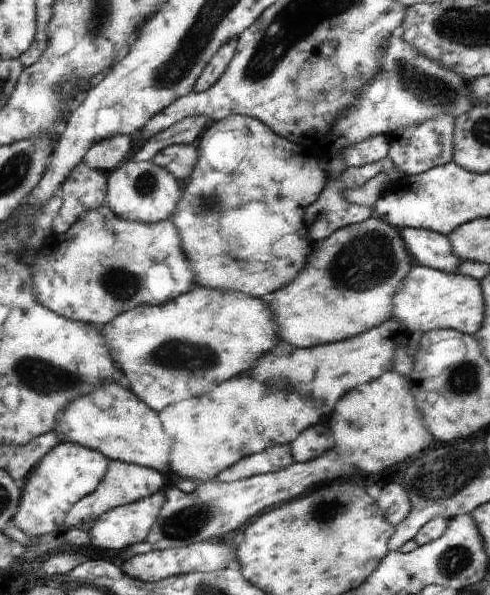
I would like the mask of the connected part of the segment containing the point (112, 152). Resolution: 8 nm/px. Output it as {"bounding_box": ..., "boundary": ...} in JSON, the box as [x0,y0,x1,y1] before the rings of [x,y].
{"bounding_box":[83,135,132,174],"boundary":[[[118,135],[101,140],[86,153],[83,163],[89,169],[108,174],[124,163],[123,159],[127,157],[127,153],[131,149],[132,140],[131,136],[127,135]]]}

